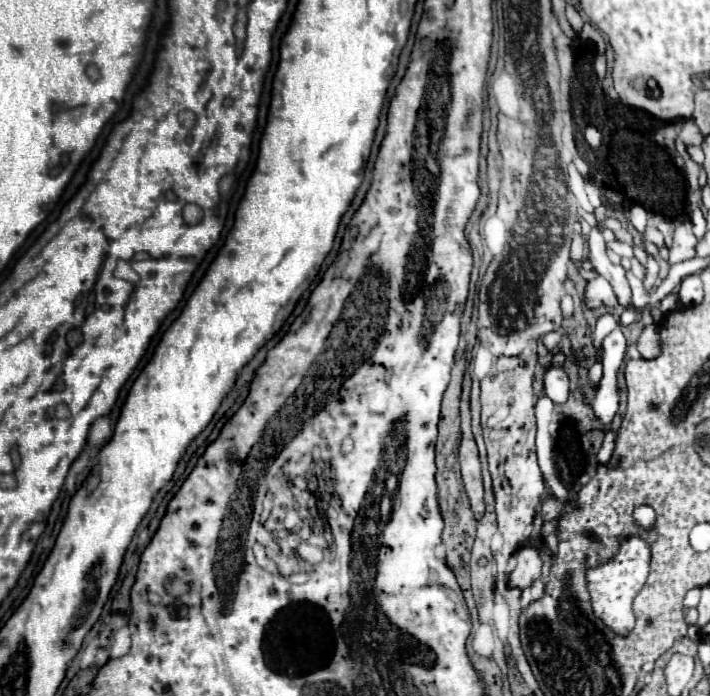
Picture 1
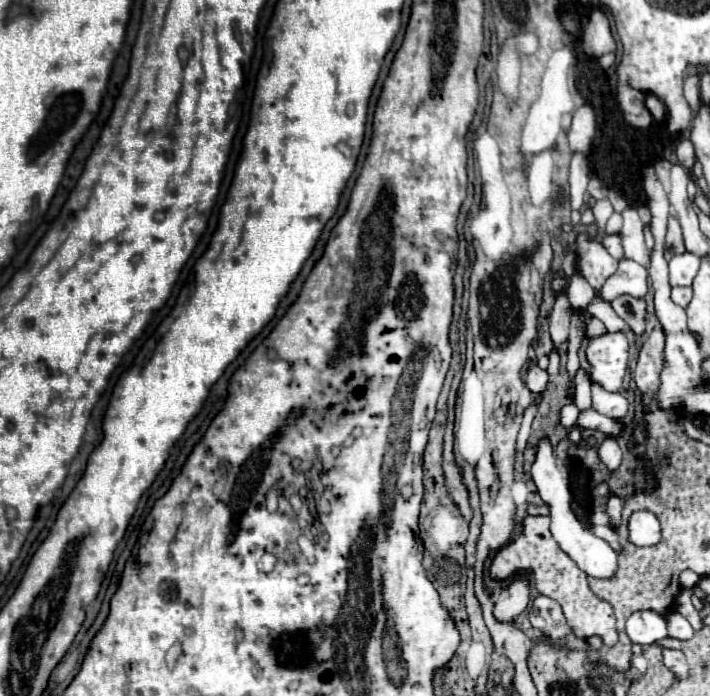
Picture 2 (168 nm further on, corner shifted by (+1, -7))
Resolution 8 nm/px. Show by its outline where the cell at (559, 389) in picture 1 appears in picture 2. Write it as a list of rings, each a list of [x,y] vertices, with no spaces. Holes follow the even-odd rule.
[[[532,366],[532,368],[526,372],[524,382],[526,382],[526,386],[530,388],[530,392],[542,394],[542,392],[546,390],[546,384],[548,384],[548,374],[546,374],[546,370],[542,370],[542,368],[538,368],[538,366]]]

